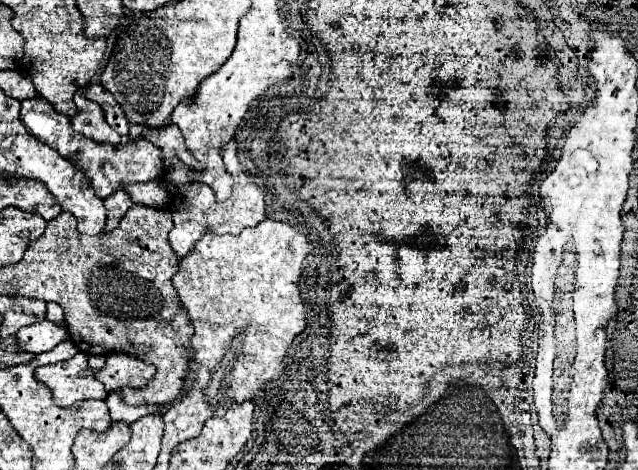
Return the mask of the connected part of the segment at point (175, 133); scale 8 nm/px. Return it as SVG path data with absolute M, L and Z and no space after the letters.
M169 124L165 126L163 130L149 130L147 136L155 146L159 146L163 150L163 162L165 162L165 168L169 168L171 164L171 158L179 156L187 166L195 166L197 170L201 170L203 166L199 166L199 162L191 156L191 152L185 148L185 142L183 142L183 136L179 132L179 128L175 124Z

